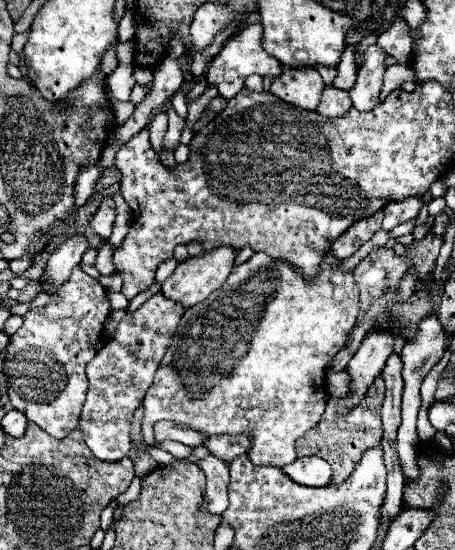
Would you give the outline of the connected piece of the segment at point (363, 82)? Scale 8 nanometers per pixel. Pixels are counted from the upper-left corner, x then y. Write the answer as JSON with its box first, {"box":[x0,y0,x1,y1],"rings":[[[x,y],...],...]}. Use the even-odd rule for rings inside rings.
{"box":[348,44,386,112],"rings":[[[376,44],[368,46],[364,56],[366,56],[364,68],[358,70],[356,84],[348,92],[352,98],[352,106],[360,112],[368,112],[376,106],[380,86],[382,86],[382,76],[386,70],[386,66],[384,66],[386,52],[382,52],[382,48],[378,48]]]}

